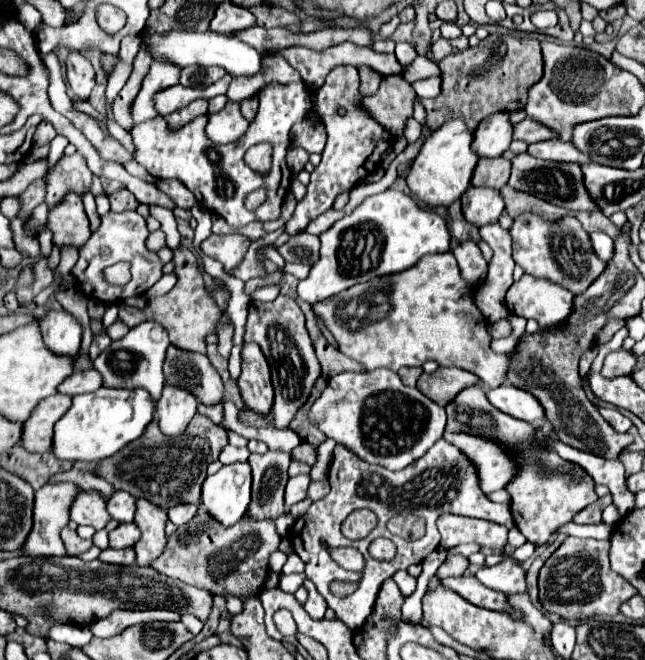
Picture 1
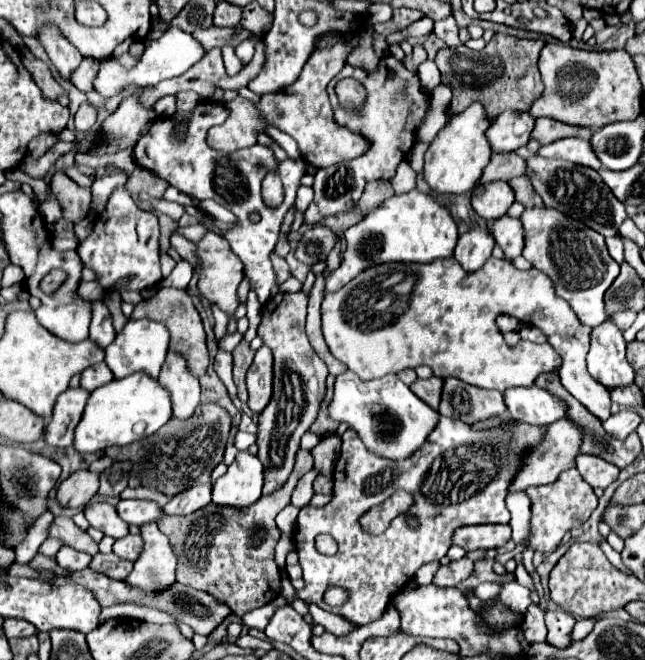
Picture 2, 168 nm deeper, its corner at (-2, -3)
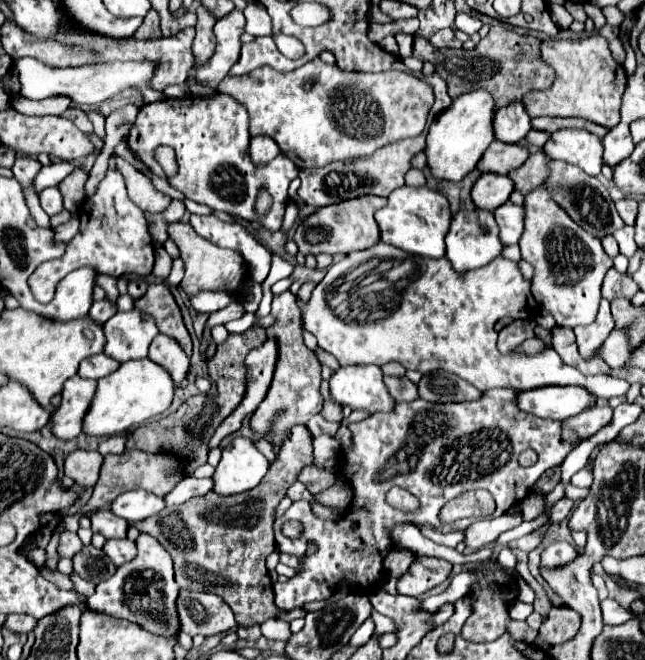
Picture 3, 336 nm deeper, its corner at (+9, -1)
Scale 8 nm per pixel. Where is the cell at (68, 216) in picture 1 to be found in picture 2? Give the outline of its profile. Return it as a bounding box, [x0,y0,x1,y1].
[50,171,90,225]

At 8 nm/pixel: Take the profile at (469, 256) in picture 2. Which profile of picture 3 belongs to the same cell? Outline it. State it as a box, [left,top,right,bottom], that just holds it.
[445,209,503,273]

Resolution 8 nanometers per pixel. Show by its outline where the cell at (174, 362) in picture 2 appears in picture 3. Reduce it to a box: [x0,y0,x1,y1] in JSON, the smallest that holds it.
[149,333,189,385]

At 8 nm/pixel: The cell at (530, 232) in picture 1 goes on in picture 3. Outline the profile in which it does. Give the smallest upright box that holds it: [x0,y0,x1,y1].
[519,185,611,327]

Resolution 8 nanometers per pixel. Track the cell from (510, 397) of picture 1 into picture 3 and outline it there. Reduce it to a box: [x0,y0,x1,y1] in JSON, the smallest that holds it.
[519,385,597,419]

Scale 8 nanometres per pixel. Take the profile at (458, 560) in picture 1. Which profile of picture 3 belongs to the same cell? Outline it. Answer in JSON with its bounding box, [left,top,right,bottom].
[399,557,451,595]

